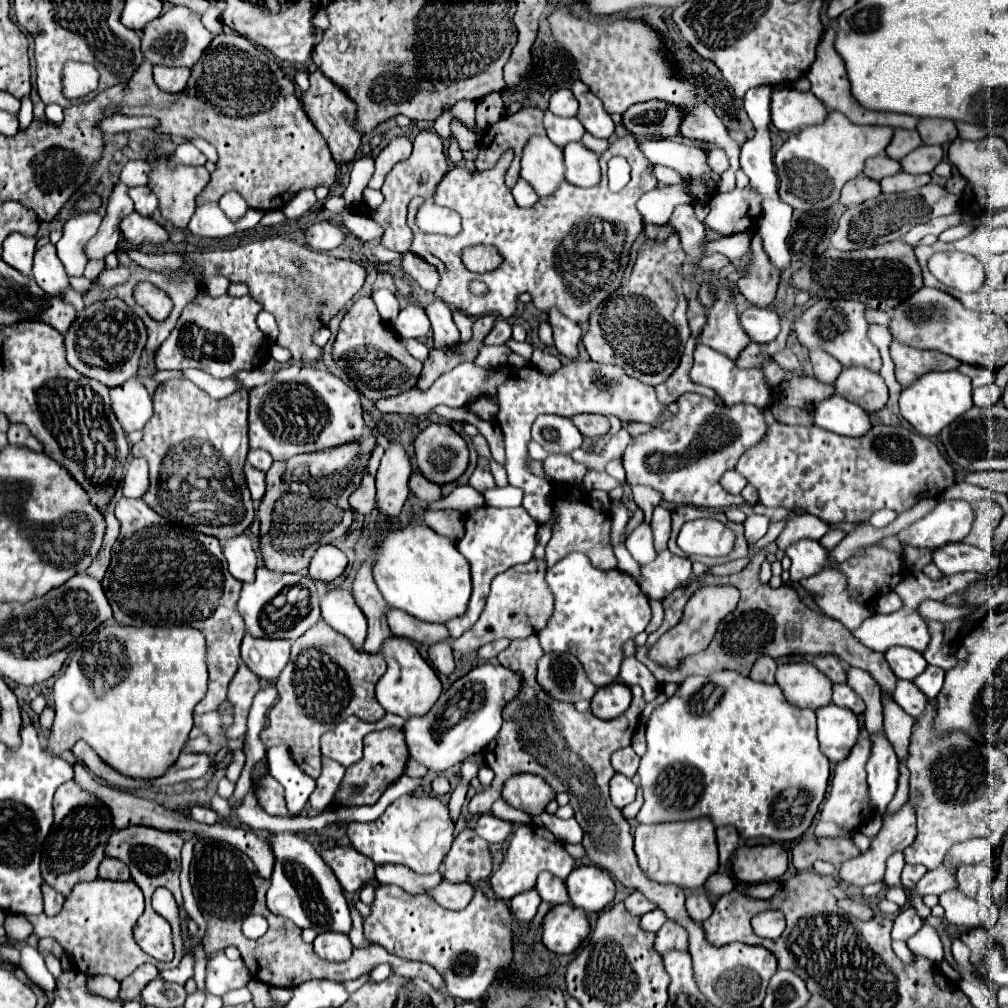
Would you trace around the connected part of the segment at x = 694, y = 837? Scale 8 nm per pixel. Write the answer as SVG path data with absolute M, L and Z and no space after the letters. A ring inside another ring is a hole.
M708 817L678 823L638 825L634 831L634 851L642 871L656 883L672 883L682 889L700 889L704 881L718 871L718 847L714 829L716 827Z

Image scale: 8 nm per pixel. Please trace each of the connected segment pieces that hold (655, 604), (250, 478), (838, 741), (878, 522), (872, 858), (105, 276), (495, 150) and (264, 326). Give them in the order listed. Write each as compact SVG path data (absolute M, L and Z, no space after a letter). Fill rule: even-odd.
M652 599L650 600L650 606L652 610L652 618L645 629L645 632L648 634L653 633L656 629L658 629L664 619L664 609L661 601Z
M244 465L244 477L246 477L246 485L252 493L252 499L258 503L264 497L264 491L266 491L264 473L258 471L258 469L252 469L252 465Z
M834 703L820 707L816 717L820 751L830 759L830 763L844 761L858 739L858 717Z
M876 511L872 517L870 517L870 525L874 527L886 527L888 523L892 523L896 519L896 513L892 511Z
M906 801L896 813L884 813L882 819L884 819L884 825L882 825L880 833L872 839L870 849L864 851L864 853L860 853L854 859L848 859L848 861L842 863L842 867L838 871L838 877L842 881L846 881L850 885L856 885L856 887L866 887L870 883L882 881L888 857L892 853L896 853L896 851L904 851L914 841L914 837L916 837L916 805L912 805L910 801Z
M126 267L104 269L96 281L98 281L104 289L110 289L110 287L114 287L114 285L118 285L118 283L124 283L124 281L128 279L128 275L130 275L130 271L128 271Z
M520 107L516 113L506 115L506 117L502 117L498 123L490 125L490 127L482 133L480 153L478 153L476 161L474 161L476 171L490 169L490 167L500 159L500 155L502 155L506 149L512 147L512 149L514 149L514 155L516 155L514 161L512 161L512 165L510 165L510 169L508 169L508 187L512 189L512 187L518 183L518 179L520 179L518 173L520 173L520 157L522 157L522 149L524 149L524 145L528 143L530 137L534 137L534 135L544 135L542 117L544 117L544 111L538 109L538 107Z
M262 310L258 315L258 327L264 331L264 335L274 341L278 337L278 327L276 327L276 321L272 319L272 315L267 311Z

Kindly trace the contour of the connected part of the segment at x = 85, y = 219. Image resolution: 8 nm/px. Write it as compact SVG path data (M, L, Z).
M96 211L76 213L64 223L64 233L62 239L56 243L56 249L70 277L82 277L84 267L88 263L84 255L84 245L96 235L100 223L102 215Z

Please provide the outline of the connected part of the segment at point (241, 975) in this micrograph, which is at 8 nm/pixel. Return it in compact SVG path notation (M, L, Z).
M224 951L214 953L208 959L206 973L208 973L206 975L206 991L214 993L214 995L224 995L226 991L246 987L246 983L252 979L244 961L242 959L232 961L224 955Z

